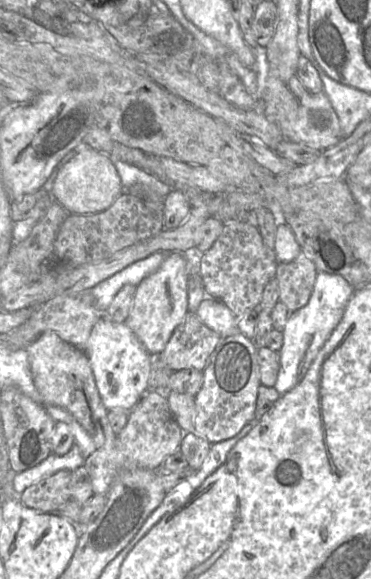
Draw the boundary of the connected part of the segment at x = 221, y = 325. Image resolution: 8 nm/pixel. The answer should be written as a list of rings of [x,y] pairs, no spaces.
[[[206,296],[196,309],[196,316],[209,329],[226,337],[235,331],[236,319],[219,300]]]

